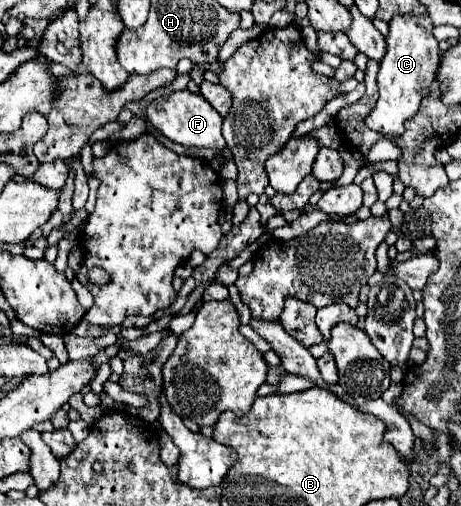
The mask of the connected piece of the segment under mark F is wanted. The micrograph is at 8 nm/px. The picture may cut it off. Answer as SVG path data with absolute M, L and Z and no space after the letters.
M188 89L178 91L174 95L162 95L148 105L148 121L170 141L180 143L184 147L204 147L204 149L216 149L222 151L226 147L226 141L222 137L222 117L214 111L214 107L200 95L190 93Z

